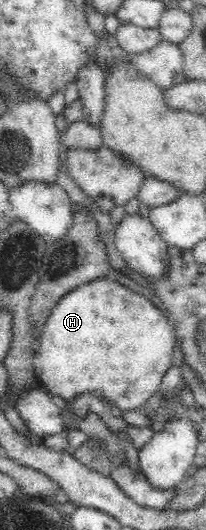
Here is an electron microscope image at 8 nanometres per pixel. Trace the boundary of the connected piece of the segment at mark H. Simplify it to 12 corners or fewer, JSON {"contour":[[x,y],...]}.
{"contour":[[97,278],[63,295],[37,384],[141,410],[172,366],[171,321]]}

